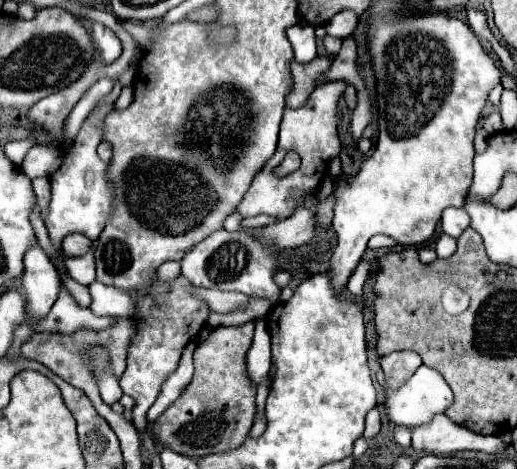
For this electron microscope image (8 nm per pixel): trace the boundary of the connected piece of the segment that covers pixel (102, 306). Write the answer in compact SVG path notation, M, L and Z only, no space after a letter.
M94 281L90 285L90 311L100 317L132 317L138 301L136 291L124 291L110 285L104 285L100 281Z

